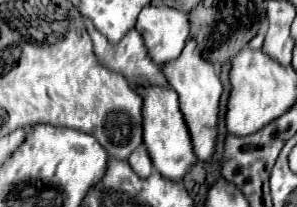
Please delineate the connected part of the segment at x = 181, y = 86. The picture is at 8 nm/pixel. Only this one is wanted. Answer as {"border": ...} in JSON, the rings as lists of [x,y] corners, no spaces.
{"border":[[[187,41],[185,49],[177,57],[177,61],[163,65],[163,73],[165,73],[165,77],[169,77],[169,85],[179,95],[179,105],[181,105],[181,111],[189,125],[189,133],[191,133],[197,157],[201,161],[209,161],[215,153],[217,133],[219,133],[217,131],[217,115],[219,115],[219,99],[223,93],[221,79],[215,75],[213,65],[197,53],[197,45],[193,45],[193,41]]]}

